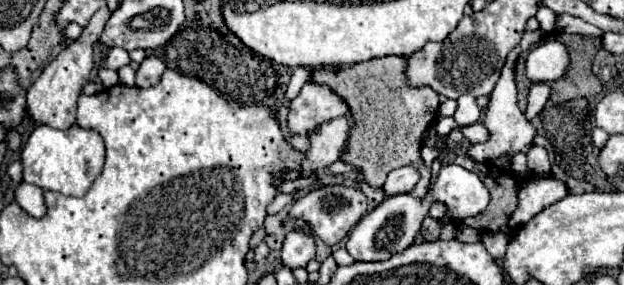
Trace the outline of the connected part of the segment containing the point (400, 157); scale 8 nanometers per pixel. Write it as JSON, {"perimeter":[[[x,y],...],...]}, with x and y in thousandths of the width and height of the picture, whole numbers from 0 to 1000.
{"perimeter":[[[611,196],[611,204],[598,204],[591,218],[572,218],[566,232],[511,232],[511,239],[502,239],[495,288],[524,295],[559,372],[559,407],[566,414],[566,442],[559,456],[559,498],[553,512],[553,540],[546,547],[546,568],[569,582],[585,618],[585,639],[598,660],[611,660],[627,596],[643,589],[643,582],[662,582],[671,604],[671,639],[659,681],[665,695],[675,695],[675,681],[681,681],[681,667],[688,660],[691,596],[681,589],[681,575],[671,547],[671,526],[678,505],[681,456],[688,456],[704,414],[704,365],[707,358],[704,358],[704,330],[694,323],[691,309],[671,309],[671,316],[655,309],[646,253],[649,253],[649,204]]]}

